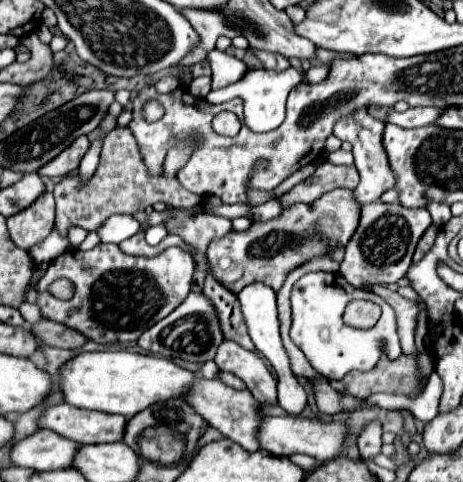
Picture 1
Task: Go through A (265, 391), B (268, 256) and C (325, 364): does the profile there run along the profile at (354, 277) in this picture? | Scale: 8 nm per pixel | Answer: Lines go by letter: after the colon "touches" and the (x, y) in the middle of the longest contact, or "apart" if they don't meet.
A: apart
B: touches (353, 233)
C: touches (347, 283)

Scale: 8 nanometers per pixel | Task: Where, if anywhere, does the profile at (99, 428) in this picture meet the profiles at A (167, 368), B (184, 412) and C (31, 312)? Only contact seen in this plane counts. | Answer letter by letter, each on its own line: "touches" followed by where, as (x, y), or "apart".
A: touches (96, 409)
B: touches (124, 429)
C: apart

